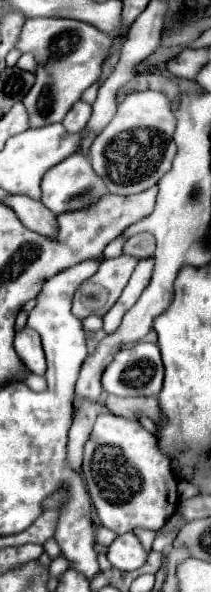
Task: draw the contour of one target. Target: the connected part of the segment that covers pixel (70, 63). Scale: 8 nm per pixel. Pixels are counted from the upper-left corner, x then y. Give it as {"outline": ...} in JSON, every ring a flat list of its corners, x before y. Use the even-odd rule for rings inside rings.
{"outline":[[30,18,24,24,16,48,34,54,38,64,38,90,30,90,30,94,24,98,32,128,64,120,66,112,76,100,80,100,82,92,100,78,110,46,112,38,108,34,80,20]]}

